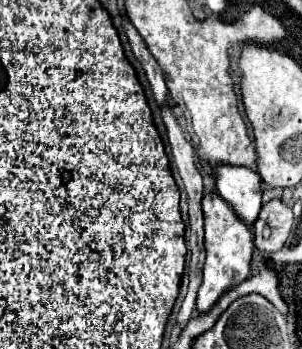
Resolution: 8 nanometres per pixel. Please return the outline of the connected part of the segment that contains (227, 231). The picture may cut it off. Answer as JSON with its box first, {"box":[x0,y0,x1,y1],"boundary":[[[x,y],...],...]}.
{"box":[197,194,255,312],"boundary":[[[205,194],[203,196],[203,216],[205,216],[205,268],[203,268],[203,282],[197,294],[197,310],[207,312],[219,296],[227,290],[237,286],[245,280],[247,274],[251,274],[251,254],[255,250],[251,228],[235,214],[229,202],[225,202],[219,194]]]}

